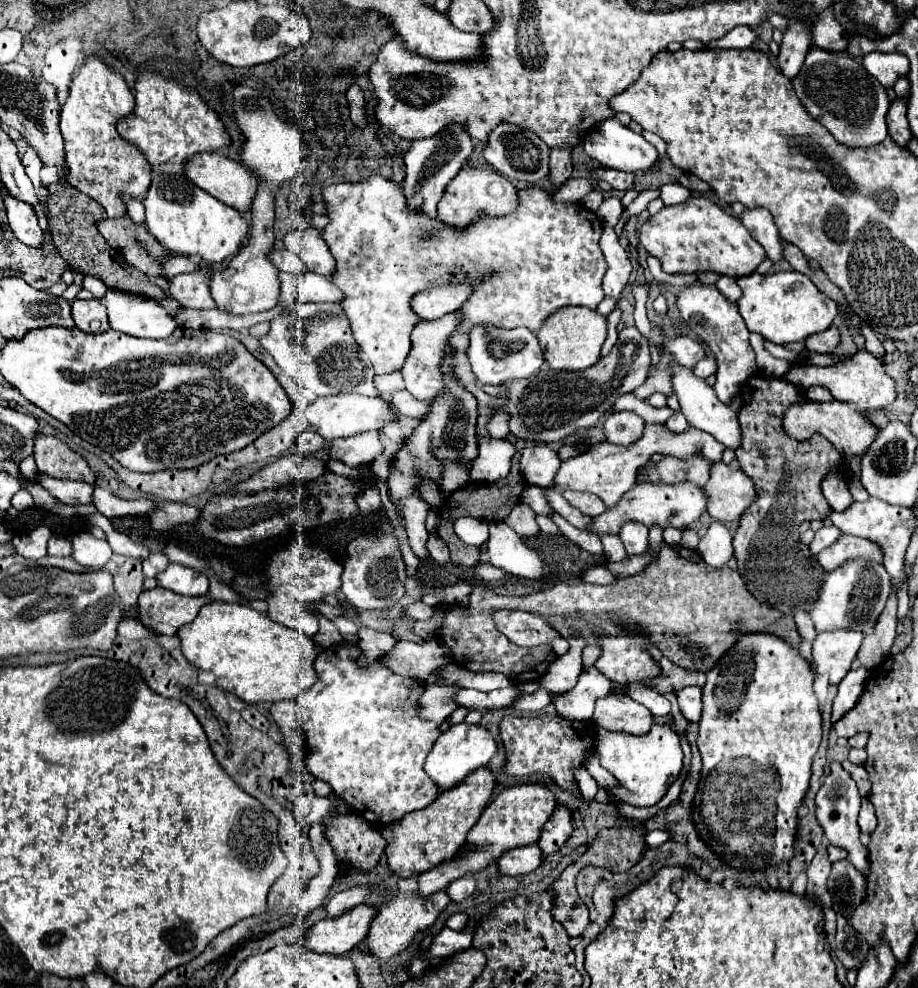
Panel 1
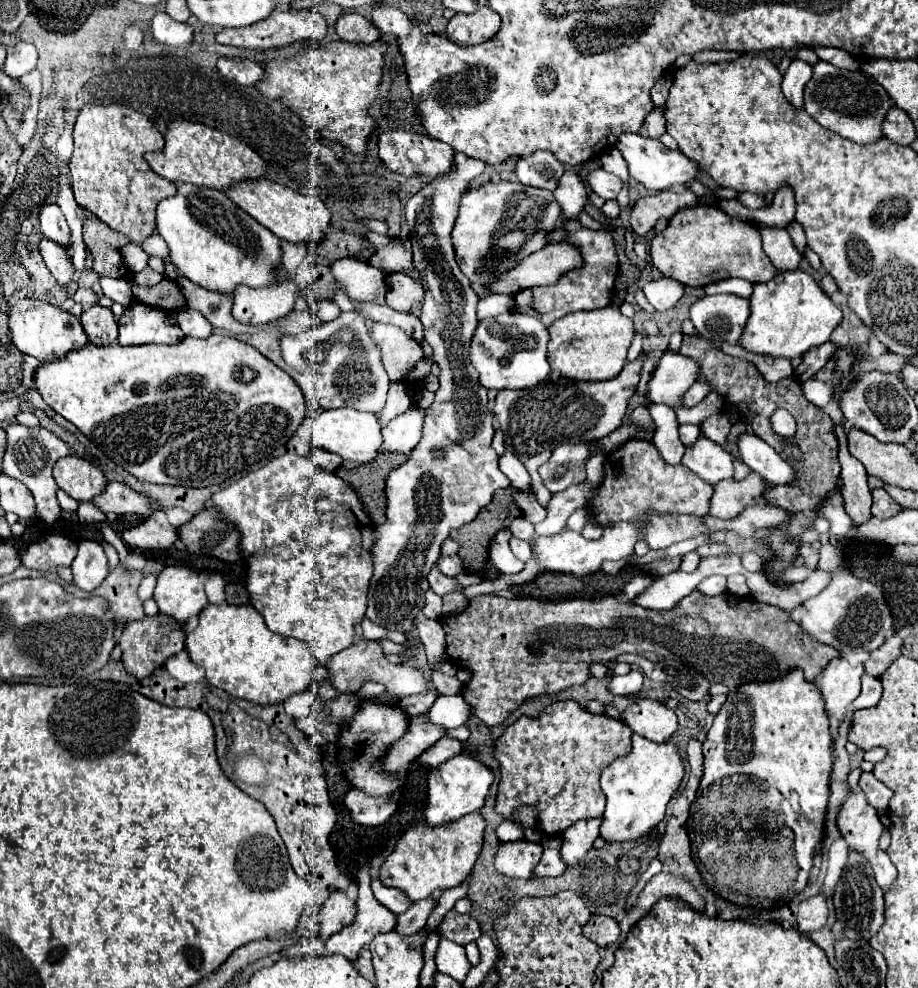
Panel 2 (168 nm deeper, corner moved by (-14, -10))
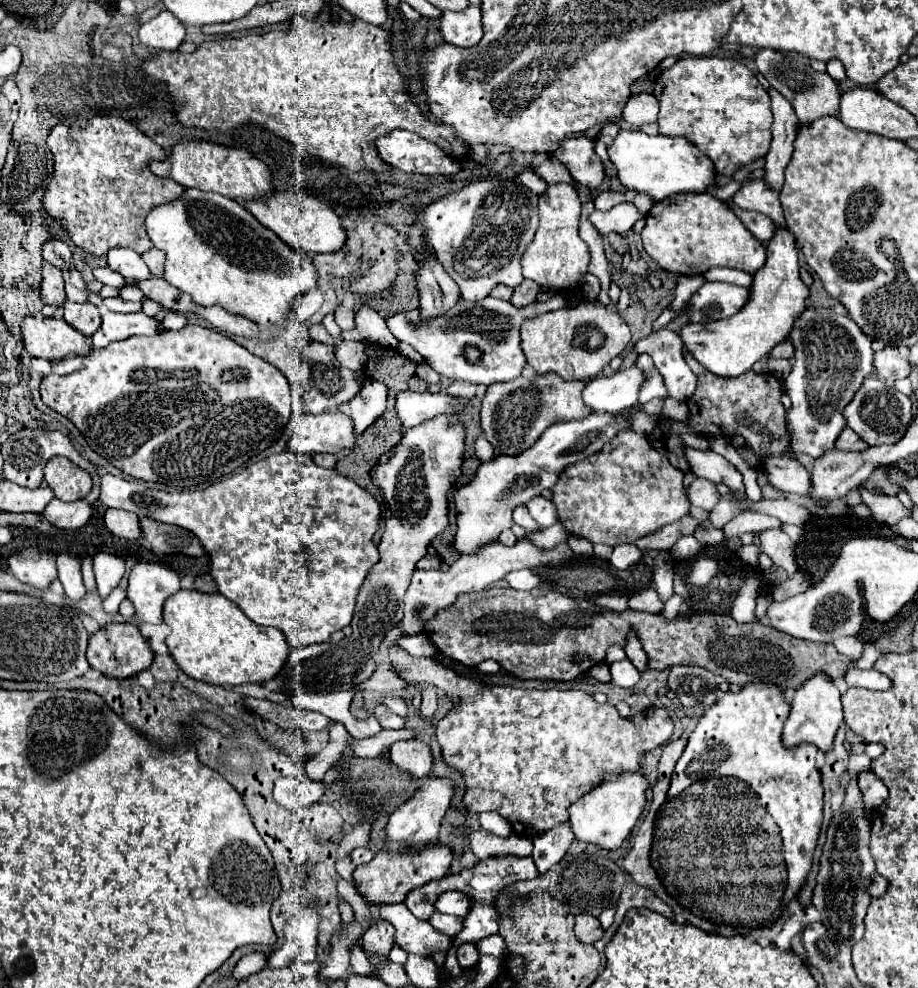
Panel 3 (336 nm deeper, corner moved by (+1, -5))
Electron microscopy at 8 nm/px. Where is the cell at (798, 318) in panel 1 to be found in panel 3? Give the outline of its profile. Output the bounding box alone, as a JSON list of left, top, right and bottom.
[679,227,809,377]

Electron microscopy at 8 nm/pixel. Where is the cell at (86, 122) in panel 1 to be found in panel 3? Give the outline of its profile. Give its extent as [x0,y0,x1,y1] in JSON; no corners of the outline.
[43,115,185,257]

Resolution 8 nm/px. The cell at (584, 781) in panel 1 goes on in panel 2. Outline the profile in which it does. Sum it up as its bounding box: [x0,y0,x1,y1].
[562,818,602,866]

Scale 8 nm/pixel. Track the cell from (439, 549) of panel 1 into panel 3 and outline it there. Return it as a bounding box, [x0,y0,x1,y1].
[417,553,441,569]

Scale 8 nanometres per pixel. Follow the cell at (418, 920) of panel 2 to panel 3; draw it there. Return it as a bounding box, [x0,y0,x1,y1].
[359,921,393,957]

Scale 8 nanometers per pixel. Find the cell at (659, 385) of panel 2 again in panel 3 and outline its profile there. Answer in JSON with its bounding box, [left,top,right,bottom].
[583,367,641,413]

